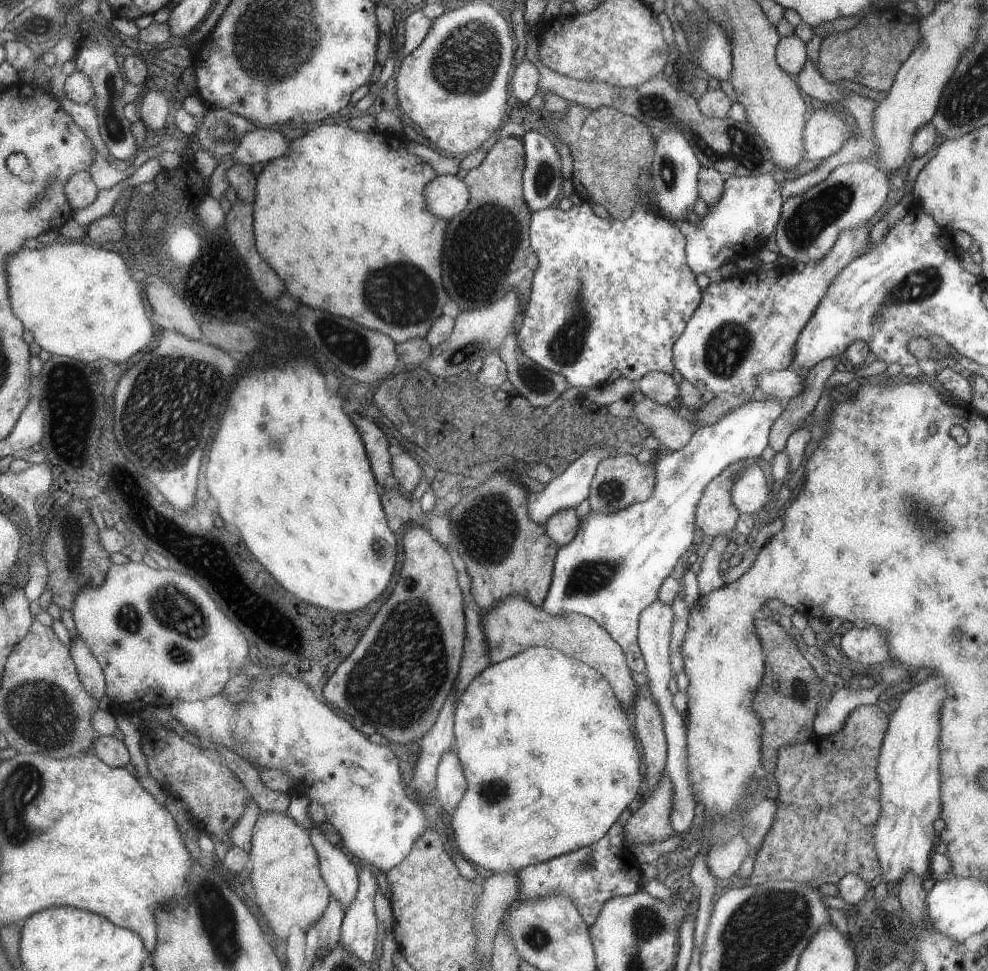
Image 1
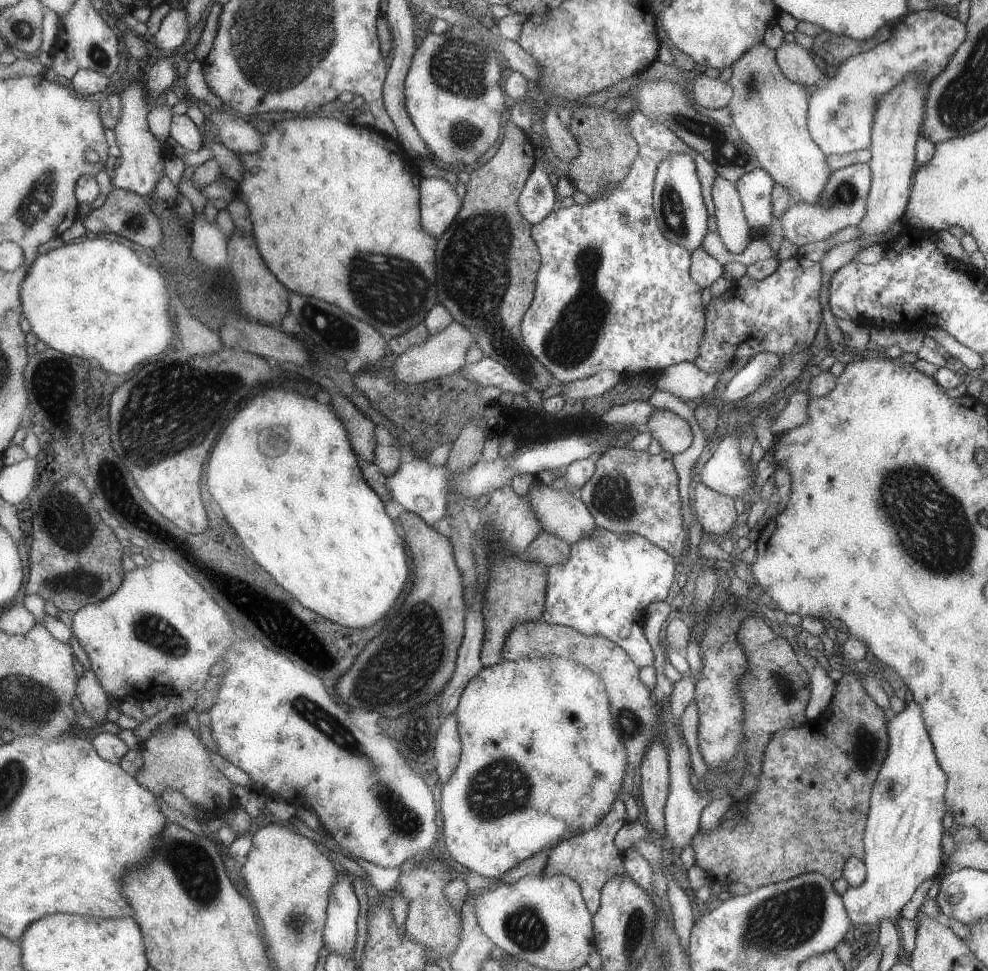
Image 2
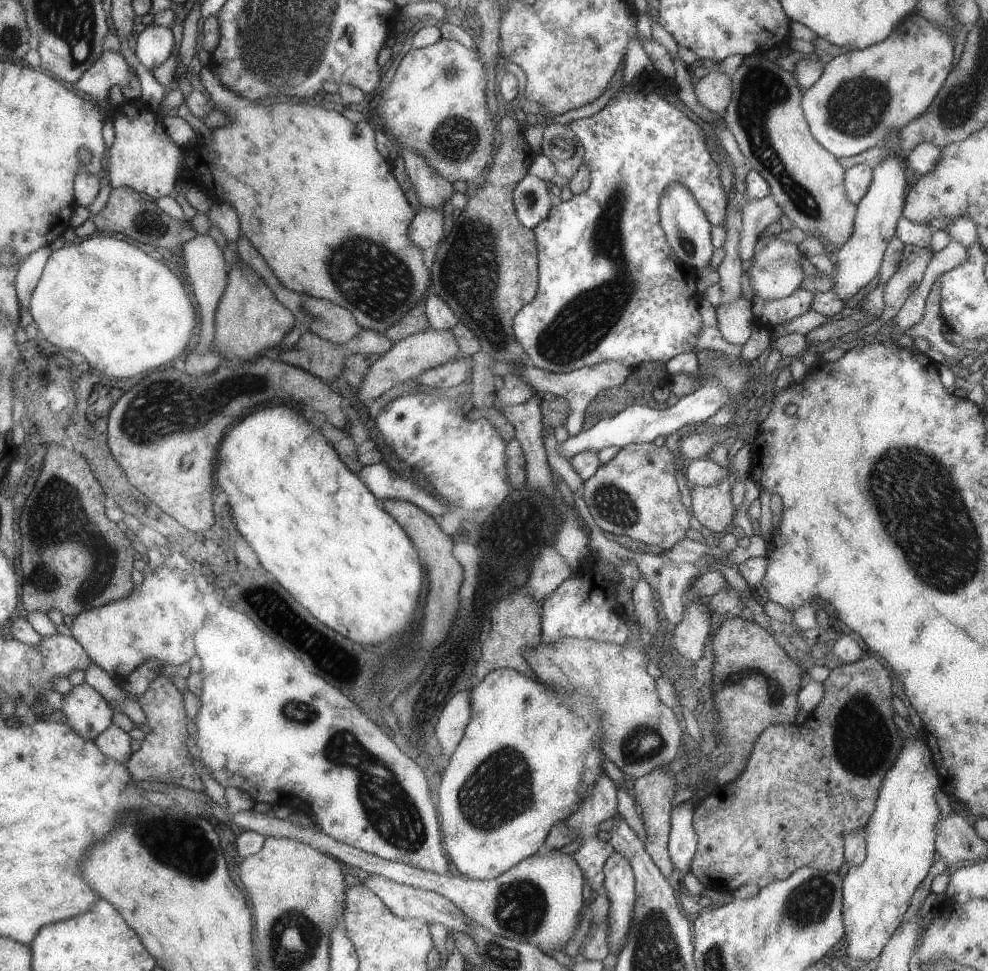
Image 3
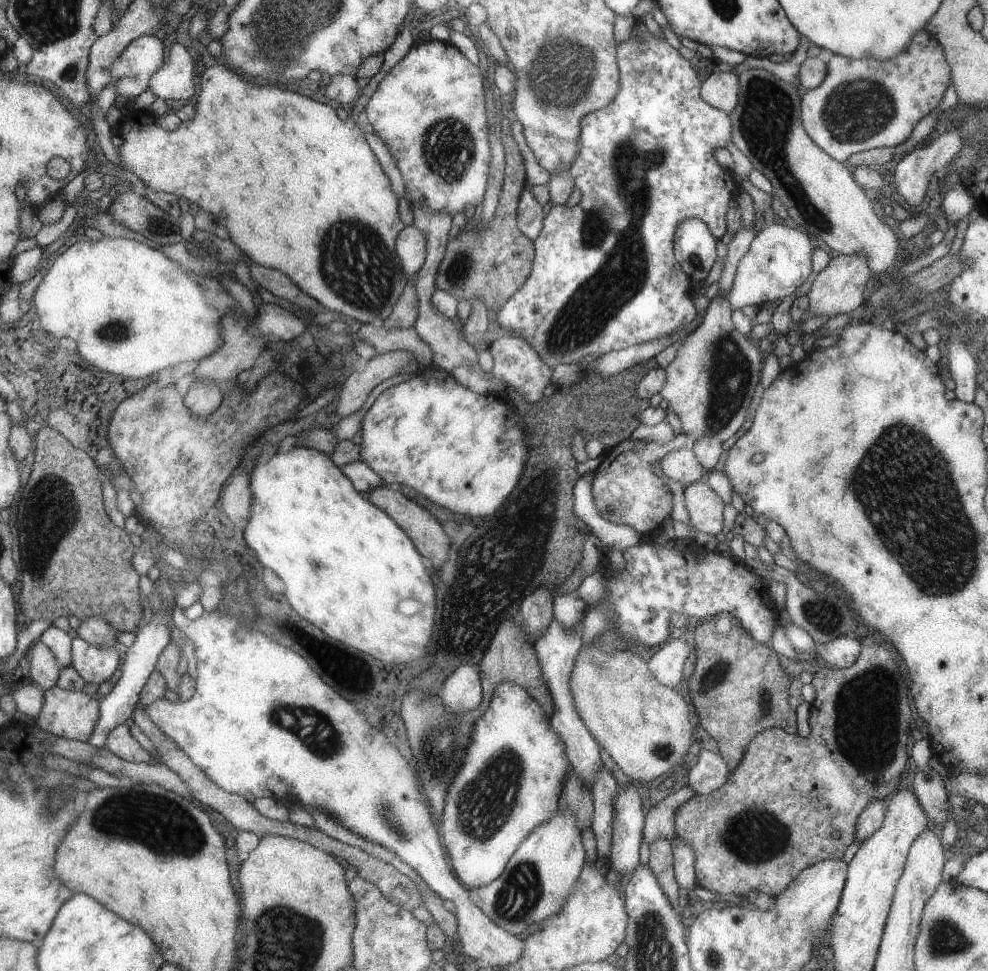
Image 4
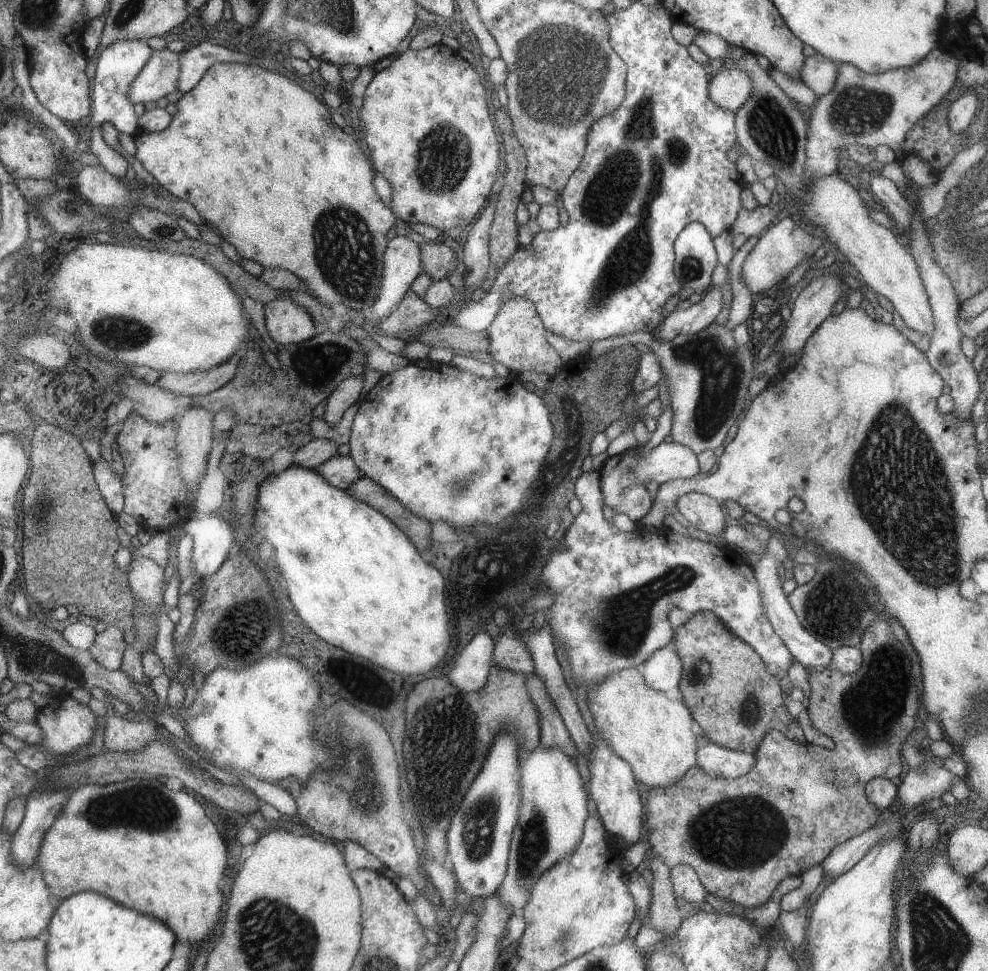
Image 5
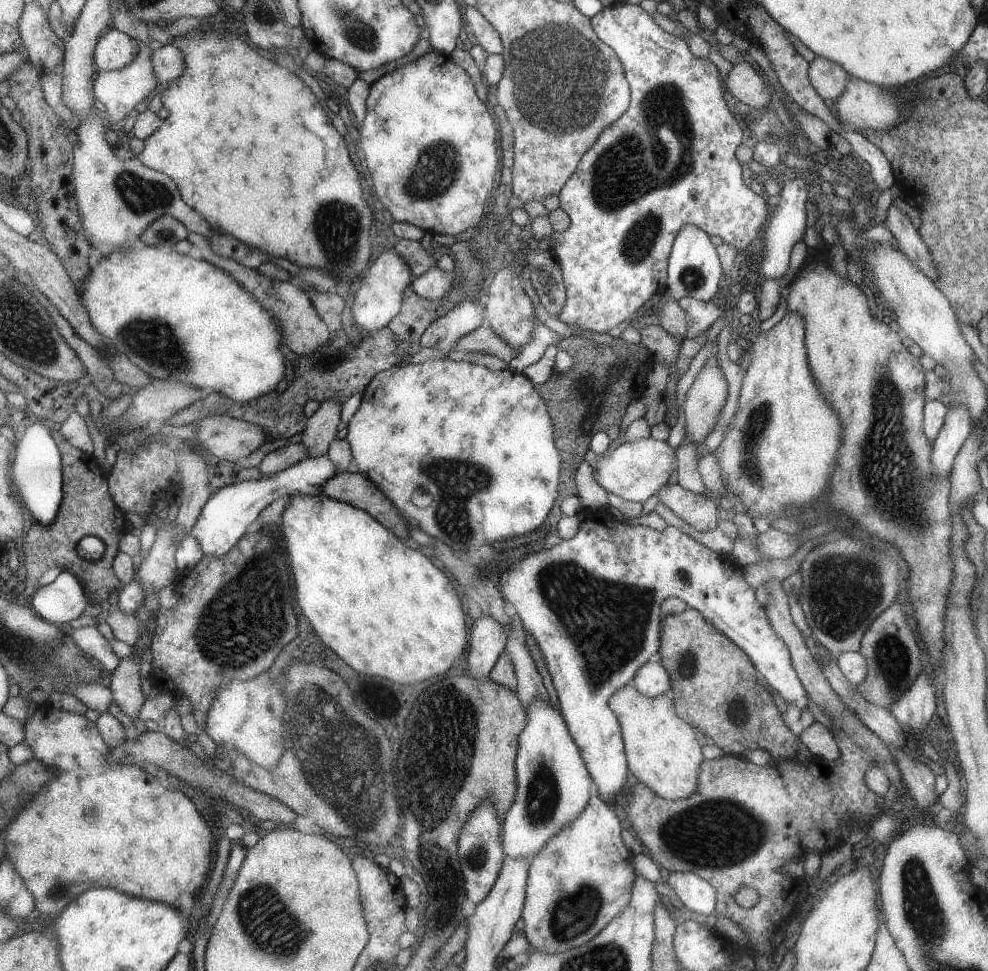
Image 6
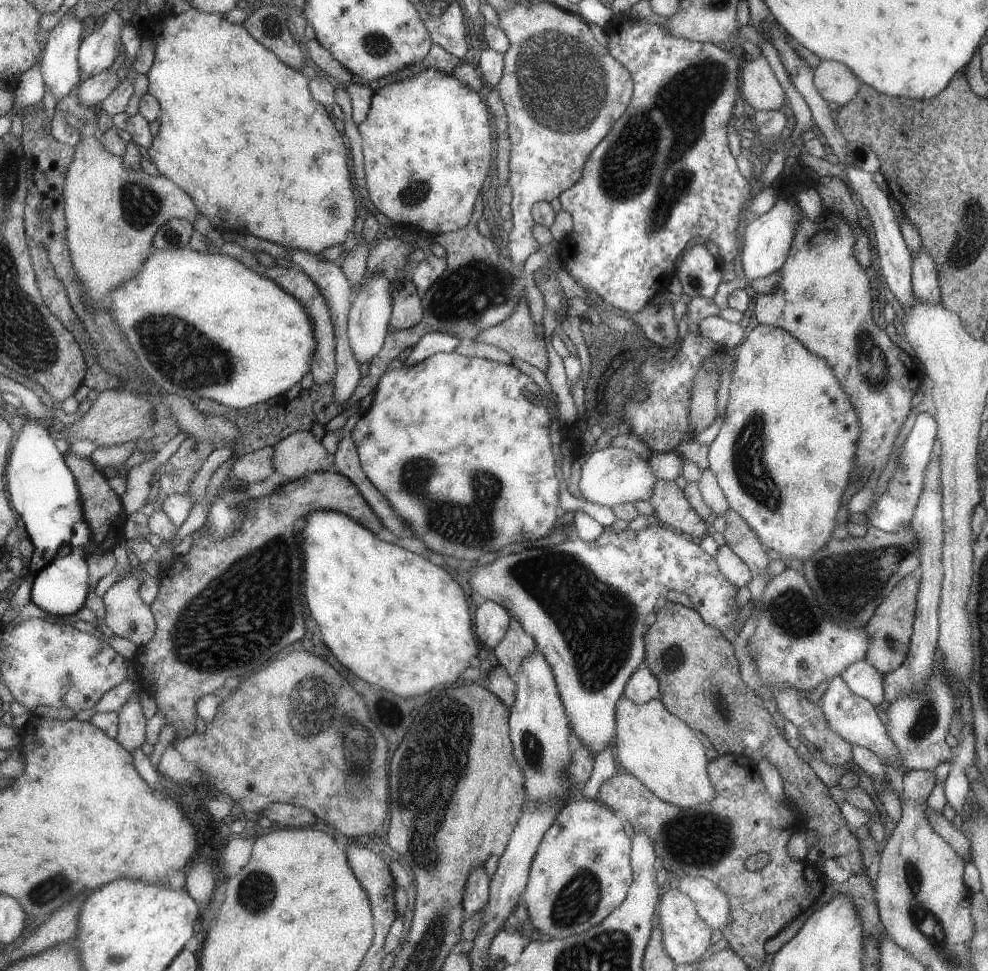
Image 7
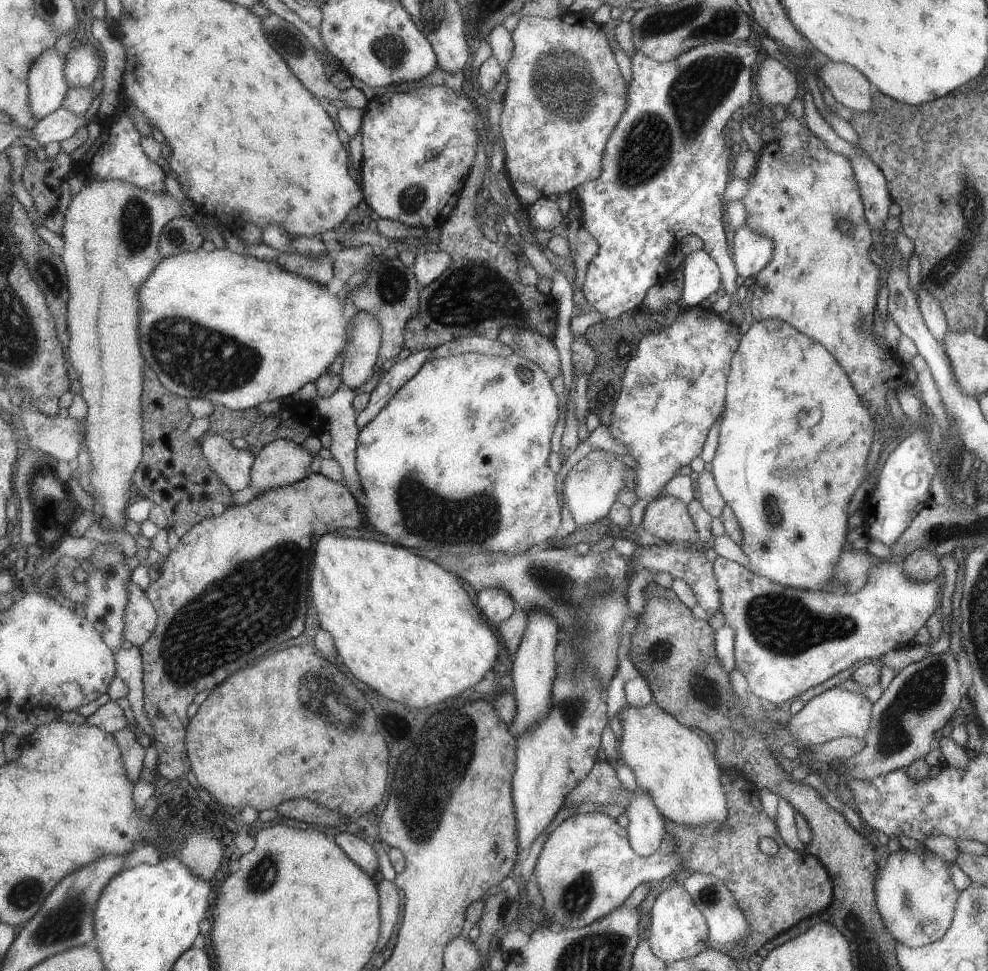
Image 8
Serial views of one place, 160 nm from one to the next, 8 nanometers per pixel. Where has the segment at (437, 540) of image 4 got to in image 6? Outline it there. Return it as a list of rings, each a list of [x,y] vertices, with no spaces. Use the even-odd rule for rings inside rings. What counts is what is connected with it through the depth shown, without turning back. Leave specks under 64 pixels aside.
[[[361,472],[335,473],[322,484],[321,495],[359,507],[399,538],[408,539],[407,518]]]

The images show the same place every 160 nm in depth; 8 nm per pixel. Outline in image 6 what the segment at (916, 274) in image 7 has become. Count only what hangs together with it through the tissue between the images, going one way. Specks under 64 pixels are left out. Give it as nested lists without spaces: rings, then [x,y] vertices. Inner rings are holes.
[[[889,205],[883,226],[889,230],[897,241],[897,248],[933,282],[937,280],[937,272],[928,248],[921,240],[917,229],[911,225],[907,215],[899,207]]]

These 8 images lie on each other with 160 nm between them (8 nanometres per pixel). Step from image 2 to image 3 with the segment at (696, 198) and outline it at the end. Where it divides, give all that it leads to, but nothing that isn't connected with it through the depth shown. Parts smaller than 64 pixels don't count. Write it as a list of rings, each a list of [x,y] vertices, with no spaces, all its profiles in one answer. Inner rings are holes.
[[[670,182],[666,186],[662,195],[658,198],[658,217],[662,231],[666,235],[666,241],[669,243],[671,250],[687,266],[698,271],[708,264],[711,258],[711,252],[714,249],[709,241],[709,225],[705,213],[696,205],[690,190],[680,182]]]

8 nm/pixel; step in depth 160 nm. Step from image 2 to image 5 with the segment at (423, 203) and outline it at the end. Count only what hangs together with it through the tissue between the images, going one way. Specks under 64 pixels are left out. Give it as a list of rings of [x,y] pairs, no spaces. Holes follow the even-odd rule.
[[[404,228],[387,245],[383,257],[383,280],[378,298],[367,312],[374,312],[379,322],[403,298],[415,277],[420,273],[420,250],[418,244],[406,237]]]

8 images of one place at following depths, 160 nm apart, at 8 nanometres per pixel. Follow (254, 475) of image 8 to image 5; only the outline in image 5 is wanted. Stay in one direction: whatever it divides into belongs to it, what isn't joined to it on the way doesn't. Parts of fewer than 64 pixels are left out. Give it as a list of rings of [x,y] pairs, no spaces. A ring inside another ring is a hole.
[[[363,374],[355,375],[339,381],[339,384],[328,394],[327,405],[323,414],[323,420],[330,425],[337,424],[344,410],[358,401],[361,394],[361,382]]]

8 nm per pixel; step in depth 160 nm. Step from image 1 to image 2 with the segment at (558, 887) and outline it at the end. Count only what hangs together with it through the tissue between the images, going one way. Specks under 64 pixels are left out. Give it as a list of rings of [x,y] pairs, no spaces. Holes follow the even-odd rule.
[[[618,799],[612,805],[612,809],[606,816],[585,833],[571,836],[553,849],[548,850],[548,857],[542,868],[542,876],[565,875],[575,880],[581,887],[582,898],[585,900],[586,907],[594,915],[598,906],[601,904],[601,890],[606,882],[612,877],[627,876],[624,871],[624,862],[619,860],[619,852],[613,842],[615,833],[625,824],[625,807],[623,802]]]

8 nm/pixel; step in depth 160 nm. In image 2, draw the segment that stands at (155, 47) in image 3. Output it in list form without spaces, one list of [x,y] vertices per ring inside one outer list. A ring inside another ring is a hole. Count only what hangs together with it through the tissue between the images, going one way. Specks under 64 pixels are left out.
[[[185,7],[171,8],[161,20],[157,32],[152,39],[153,48],[173,50],[179,47],[188,36],[188,18]]]

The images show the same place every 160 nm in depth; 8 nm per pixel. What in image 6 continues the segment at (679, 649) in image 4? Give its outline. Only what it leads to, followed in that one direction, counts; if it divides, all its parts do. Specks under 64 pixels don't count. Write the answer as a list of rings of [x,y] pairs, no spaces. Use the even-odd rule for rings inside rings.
[[[657,660],[646,662],[639,668],[632,678],[631,684],[640,693],[647,695],[647,698],[668,693],[670,688],[669,675]]]

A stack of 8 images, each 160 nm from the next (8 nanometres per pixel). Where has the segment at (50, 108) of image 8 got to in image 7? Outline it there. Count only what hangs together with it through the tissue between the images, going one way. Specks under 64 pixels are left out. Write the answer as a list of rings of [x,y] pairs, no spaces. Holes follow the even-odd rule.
[[[66,14],[50,32],[50,38],[44,47],[41,74],[43,74],[46,88],[49,88],[49,92],[57,98],[57,102],[69,96],[84,79],[78,62],[79,50],[85,38],[83,34],[83,21],[79,20],[75,14]]]

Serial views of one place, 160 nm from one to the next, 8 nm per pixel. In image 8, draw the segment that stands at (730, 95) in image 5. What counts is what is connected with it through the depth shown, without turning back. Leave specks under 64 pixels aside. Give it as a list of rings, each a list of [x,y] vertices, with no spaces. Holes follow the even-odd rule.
[[[763,58],[756,68],[755,86],[760,100],[770,109],[775,104],[787,106],[797,94],[797,80],[783,64]]]

